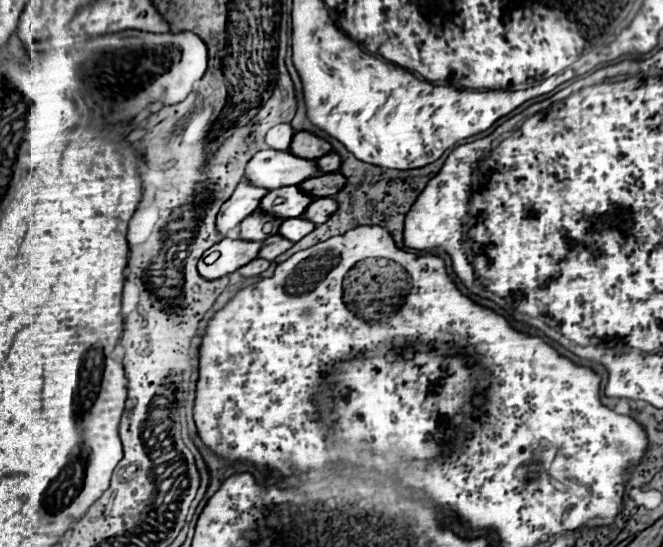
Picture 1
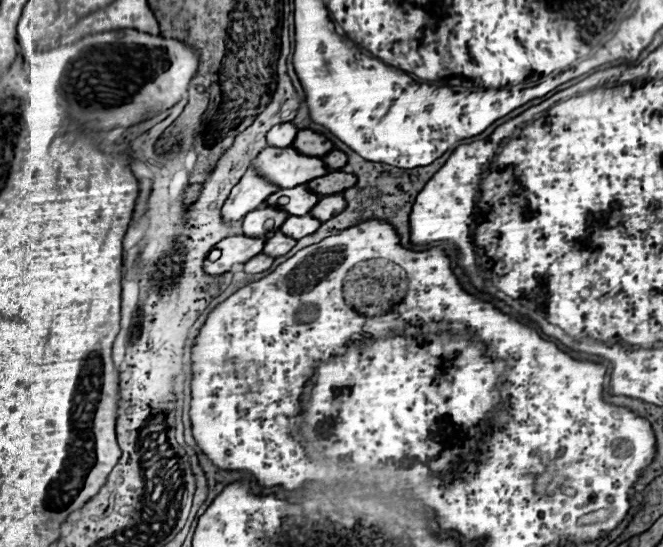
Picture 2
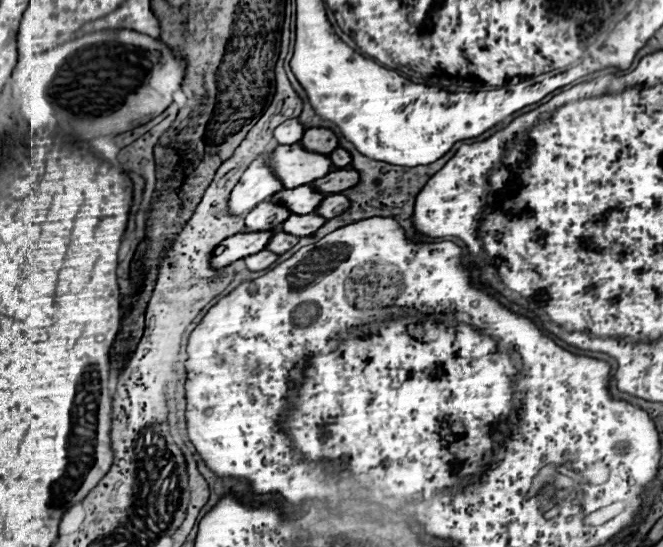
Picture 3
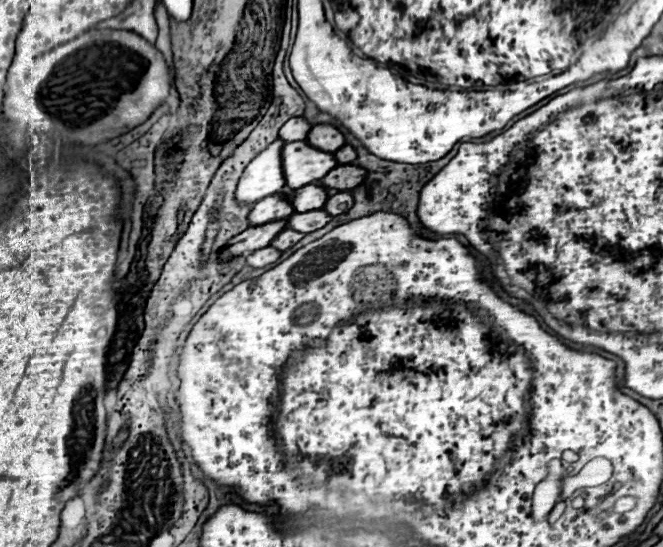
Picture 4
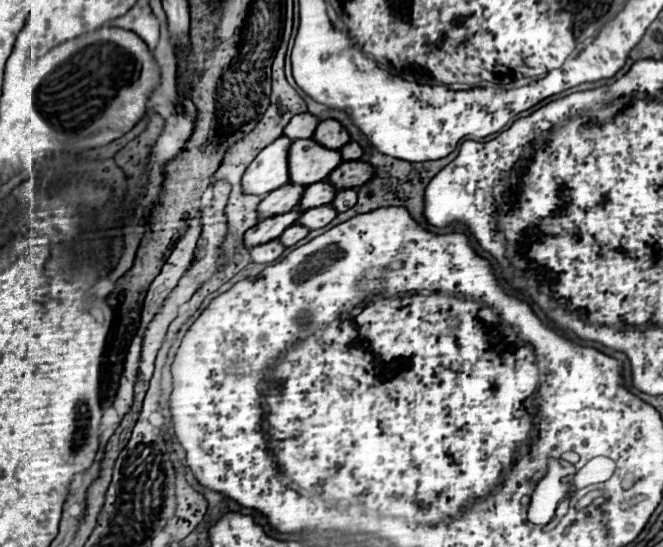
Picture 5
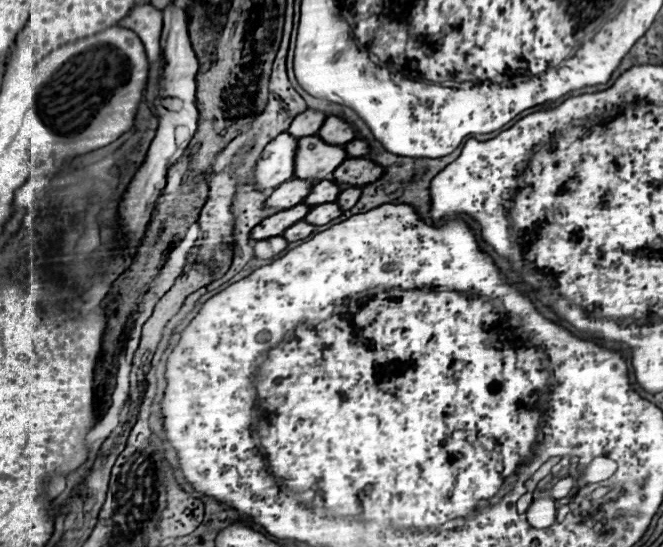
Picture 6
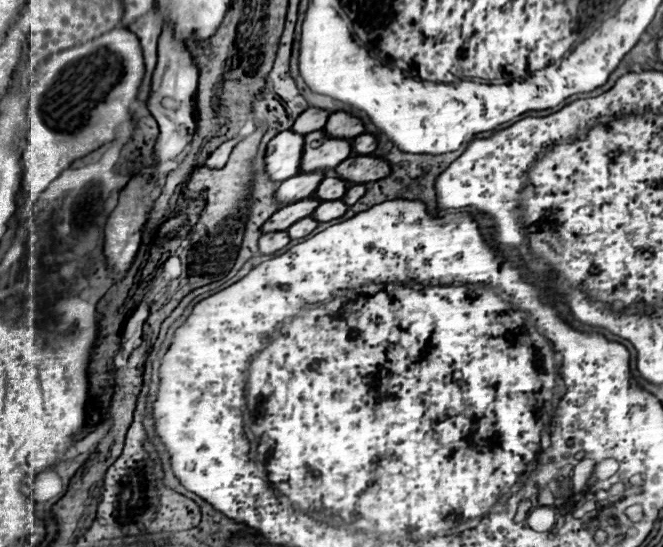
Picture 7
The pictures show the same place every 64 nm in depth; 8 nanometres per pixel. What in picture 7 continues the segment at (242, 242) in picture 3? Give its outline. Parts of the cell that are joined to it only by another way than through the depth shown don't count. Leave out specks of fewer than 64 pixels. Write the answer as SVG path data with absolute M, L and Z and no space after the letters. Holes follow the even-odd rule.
M310 198L310 200L298 200L296 204L288 204L288 206L280 208L278 212L274 212L274 214L262 224L260 232L262 232L262 234L264 234L264 232L282 232L282 230L290 228L296 220L302 220L302 218L310 216L310 214L316 210L318 204L320 204L320 202L314 200L314 198Z

